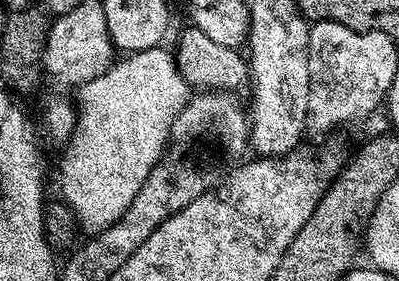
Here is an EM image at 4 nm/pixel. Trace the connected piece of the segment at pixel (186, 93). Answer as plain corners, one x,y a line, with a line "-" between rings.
167,46
151,47
145,51
134,51
125,54
123,57
117,58
110,69
106,69
106,73
102,73
102,77
94,77
94,81
86,81
86,85
82,85
75,92
74,106
78,112
76,116
76,127
72,131
71,139
67,140
64,151
64,160
60,163
60,191
63,202
72,208
72,212
76,214
77,224
81,228
84,227
88,233
99,233
107,230
108,227
114,225
126,213
126,209
130,205
130,201
134,201
134,197
138,193
138,189
142,189
142,185
146,181
146,177
154,169
154,165
160,160
164,153
164,148
168,146
168,134
174,125
174,121
178,117
178,113
182,113
182,109
190,98
190,86
183,79
182,73
179,72
179,66
176,64
175,54
171,50
167,51

